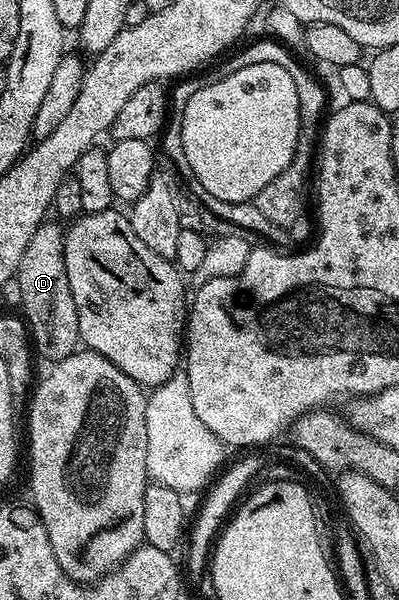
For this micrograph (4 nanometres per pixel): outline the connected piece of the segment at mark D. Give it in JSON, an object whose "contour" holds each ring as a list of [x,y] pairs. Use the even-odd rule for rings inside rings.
{"contour":[[[43,222],[32,234],[16,279],[20,286],[21,315],[28,325],[33,347],[37,355],[49,362],[68,358],[80,348],[80,322],[76,314],[76,302],[72,298],[72,286],[68,286],[68,270],[64,266],[64,228],[61,223]]]}

